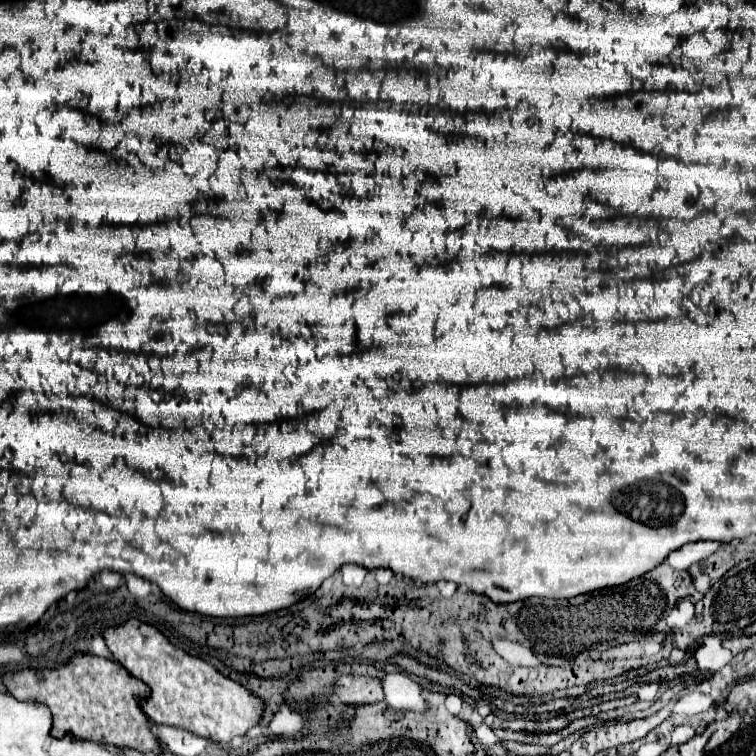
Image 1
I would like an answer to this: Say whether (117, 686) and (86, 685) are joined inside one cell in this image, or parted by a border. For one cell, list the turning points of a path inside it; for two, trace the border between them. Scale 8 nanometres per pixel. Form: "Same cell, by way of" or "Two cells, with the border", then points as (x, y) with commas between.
Same cell, by way of (102, 684)

